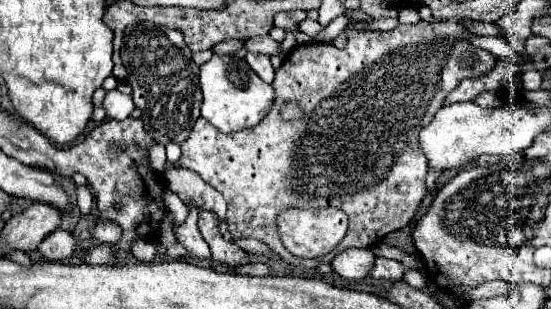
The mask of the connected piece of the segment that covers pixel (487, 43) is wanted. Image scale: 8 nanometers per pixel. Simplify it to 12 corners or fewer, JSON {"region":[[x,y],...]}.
{"region":[[473,36],[473,46],[489,50],[495,58],[521,62],[503,36]]}

